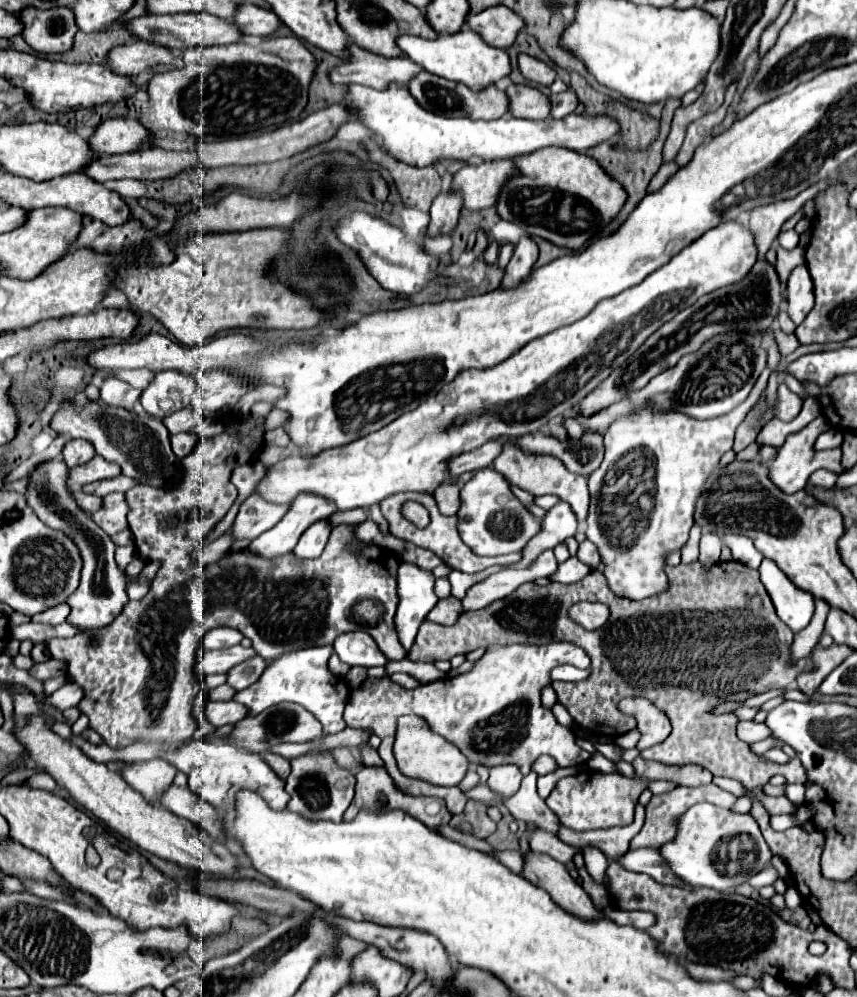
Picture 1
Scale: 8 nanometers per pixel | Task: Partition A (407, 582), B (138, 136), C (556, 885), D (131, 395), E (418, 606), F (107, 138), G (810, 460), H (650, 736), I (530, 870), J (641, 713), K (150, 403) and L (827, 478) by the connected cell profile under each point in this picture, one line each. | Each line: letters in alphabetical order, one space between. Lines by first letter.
A E
B F
C I
D
G
H J
K
L

